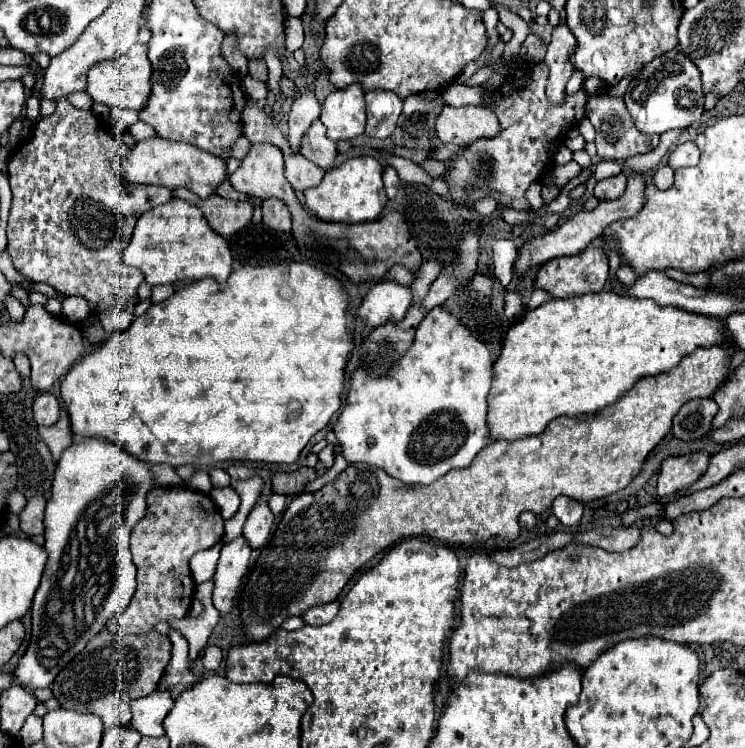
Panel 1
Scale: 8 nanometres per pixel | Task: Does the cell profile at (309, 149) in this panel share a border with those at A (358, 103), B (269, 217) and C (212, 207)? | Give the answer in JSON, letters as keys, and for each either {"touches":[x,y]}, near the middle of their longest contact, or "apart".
{"A":{"touches":[326,132]},"B":"apart","C":"apart"}

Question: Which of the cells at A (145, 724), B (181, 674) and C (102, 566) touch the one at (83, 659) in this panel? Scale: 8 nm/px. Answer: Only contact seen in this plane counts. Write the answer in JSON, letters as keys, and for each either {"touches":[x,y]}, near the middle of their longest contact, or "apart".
{"A":{"touches":[134,700]},"B":{"touches":[168,662]},"C":{"touches":[75,655]}}

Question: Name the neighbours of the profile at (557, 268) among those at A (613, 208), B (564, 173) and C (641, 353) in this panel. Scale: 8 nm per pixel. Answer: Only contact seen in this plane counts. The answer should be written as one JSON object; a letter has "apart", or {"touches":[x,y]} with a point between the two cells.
{"A":{"touches":[565,255]},"B":"apart","C":{"touches":[577,296]}}

